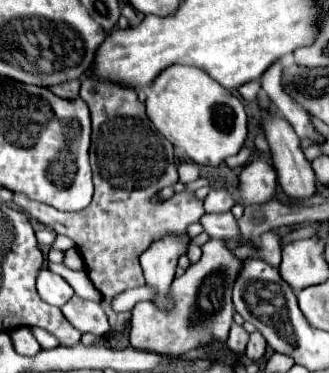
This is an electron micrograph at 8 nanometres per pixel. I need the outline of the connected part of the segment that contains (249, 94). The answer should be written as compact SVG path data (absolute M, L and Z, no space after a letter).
M259 80L249 82L249 84L243 84L243 86L239 88L239 92L241 92L241 96L243 96L245 100L255 100L257 94L259 94L259 90L261 90L261 82L259 82Z

